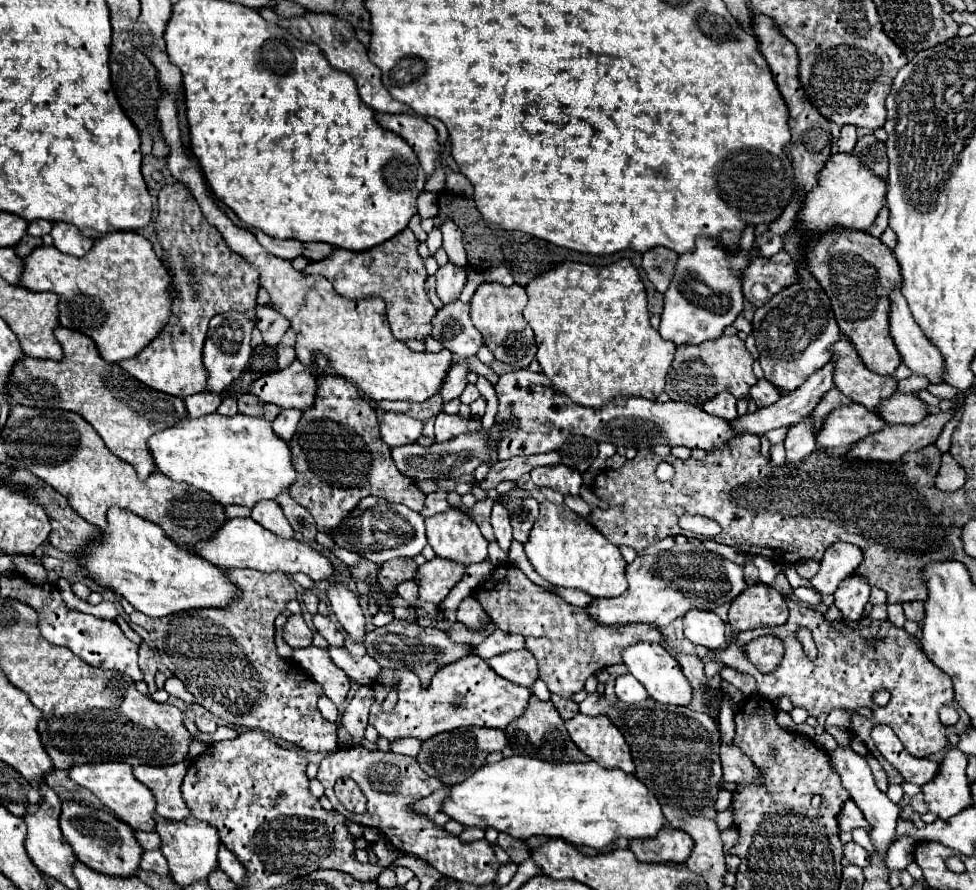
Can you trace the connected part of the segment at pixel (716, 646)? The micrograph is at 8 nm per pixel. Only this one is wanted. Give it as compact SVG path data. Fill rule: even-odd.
M691 609L683 617L683 631L689 641L693 641L695 645L705 645L711 651L721 651L727 647L725 623L713 611Z

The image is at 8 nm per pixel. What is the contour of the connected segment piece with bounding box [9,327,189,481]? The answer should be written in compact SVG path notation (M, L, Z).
M57 327L55 337L63 345L63 361L23 357L15 365L9 381L11 397L19 405L27 407L67 409L79 413L101 435L109 451L131 463L139 479L147 481L149 475L155 471L153 455L149 453L147 441L153 433L169 429L189 417L185 399L155 391L125 373L121 365L107 363L99 355L97 345L83 333Z

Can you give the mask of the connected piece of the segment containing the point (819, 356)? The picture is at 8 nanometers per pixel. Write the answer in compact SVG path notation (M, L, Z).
M803 277L793 285L781 289L753 317L753 337L759 349L759 361L765 379L779 389L797 389L811 373L831 361L829 349L841 339L829 297L815 277Z

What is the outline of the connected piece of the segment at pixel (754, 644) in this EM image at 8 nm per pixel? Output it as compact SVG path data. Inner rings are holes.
M763 635L759 639L753 639L745 647L751 663L759 671L773 671L781 663L781 657L785 655L783 649L785 649L783 641L779 641L779 637L773 637L773 635Z

